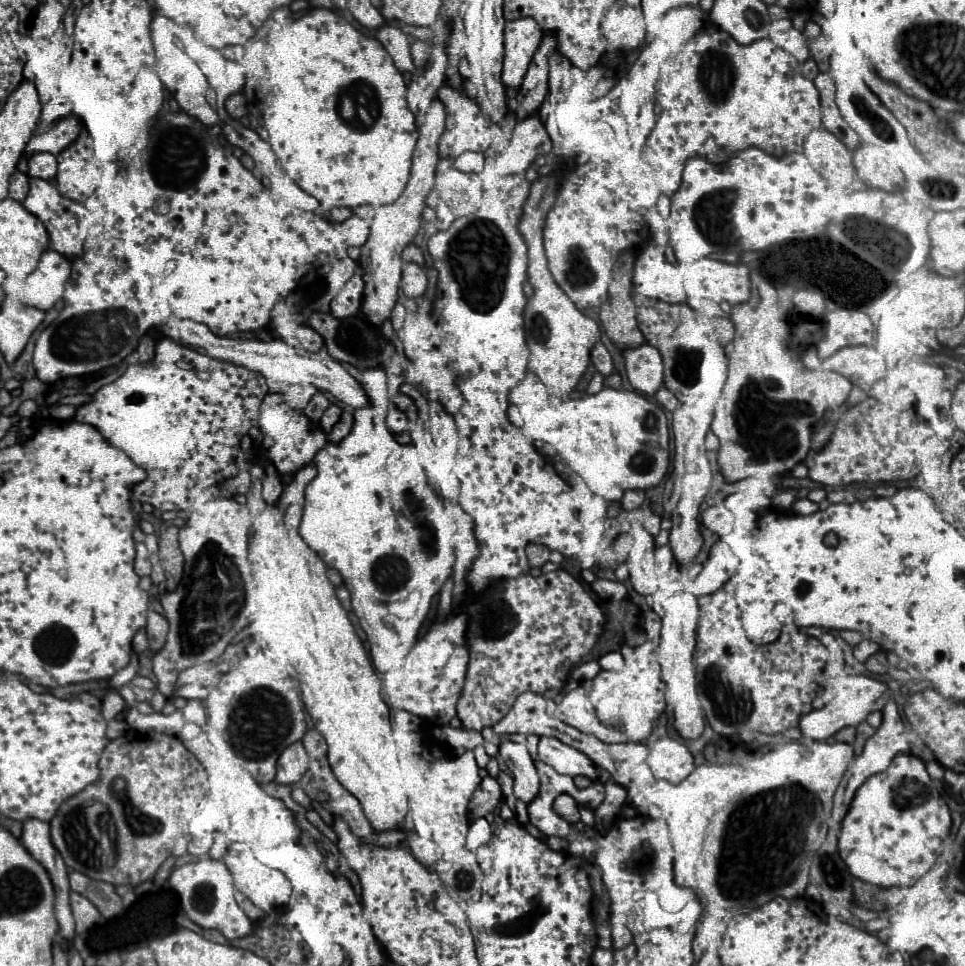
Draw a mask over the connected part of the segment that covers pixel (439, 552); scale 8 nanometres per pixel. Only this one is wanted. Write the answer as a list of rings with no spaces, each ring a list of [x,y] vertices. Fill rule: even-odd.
[[[368,368],[362,372],[362,386],[366,390],[366,396],[370,398],[370,406],[366,408],[356,408],[354,410],[354,426],[350,430],[350,434],[346,438],[342,438],[342,442],[334,444],[334,442],[328,442],[316,456],[314,456],[314,462],[312,466],[318,470],[316,478],[306,486],[306,506],[304,506],[304,516],[302,516],[302,524],[300,524],[300,536],[304,538],[304,542],[324,560],[326,566],[330,568],[336,568],[342,578],[344,578],[344,586],[348,588],[350,596],[352,596],[352,610],[354,614],[358,616],[360,620],[360,626],[362,630],[366,632],[366,638],[368,638],[368,644],[370,644],[370,656],[372,656],[372,662],[376,666],[378,672],[388,672],[388,670],[394,670],[394,668],[402,668],[404,666],[404,658],[406,654],[410,652],[412,644],[416,642],[416,636],[418,636],[418,630],[430,610],[430,602],[432,598],[440,592],[442,584],[446,582],[446,578],[452,574],[452,566],[454,566],[454,530],[452,530],[452,518],[450,514],[446,512],[444,506],[440,506],[438,502],[438,496],[434,494],[434,490],[428,486],[426,482],[426,472],[422,468],[422,462],[420,462],[420,456],[418,456],[418,450],[412,448],[412,446],[402,446],[396,442],[396,438],[392,436],[392,432],[388,430],[386,426],[386,412],[388,412],[388,406],[390,406],[390,398],[388,398],[388,388],[386,388],[386,370],[384,368]],[[412,592],[418,592],[420,598],[418,598],[418,604],[416,604],[416,610],[412,614],[412,618],[400,618],[398,614],[394,614],[390,610],[390,606],[394,602],[404,602]]]

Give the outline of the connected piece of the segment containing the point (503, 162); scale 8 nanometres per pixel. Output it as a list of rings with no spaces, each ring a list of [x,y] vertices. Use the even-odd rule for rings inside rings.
[[[532,114],[516,124],[508,146],[496,156],[498,174],[520,174],[536,160],[536,156],[546,156],[552,152],[552,140],[546,132],[538,114]]]

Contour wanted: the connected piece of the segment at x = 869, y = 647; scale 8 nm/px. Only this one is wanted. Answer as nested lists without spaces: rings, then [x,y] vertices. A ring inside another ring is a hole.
[[[862,640],[858,646],[854,646],[854,658],[858,662],[866,662],[868,656],[872,656],[874,652],[878,652],[880,646],[876,642],[870,642],[870,640]]]

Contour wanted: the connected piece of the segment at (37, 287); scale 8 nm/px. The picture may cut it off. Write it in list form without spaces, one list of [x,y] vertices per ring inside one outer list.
[[[54,250],[42,254],[38,268],[26,278],[26,294],[22,296],[24,306],[34,306],[38,310],[50,310],[60,298],[70,276],[70,260]]]

